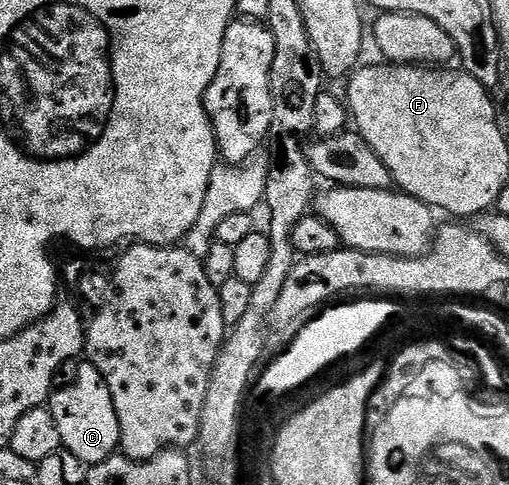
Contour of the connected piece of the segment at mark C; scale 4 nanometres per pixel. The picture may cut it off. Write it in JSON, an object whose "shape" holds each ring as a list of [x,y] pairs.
{"shape":[[[82,364],[75,372],[74,379],[67,386],[61,386],[51,393],[48,409],[60,431],[62,449],[72,452],[72,456],[76,456],[76,460],[88,468],[115,457],[122,444],[120,420],[116,420],[116,404],[112,404],[112,392],[108,392],[104,376],[100,376],[94,366]]]}

